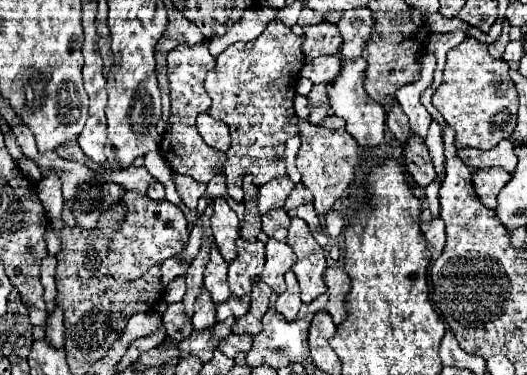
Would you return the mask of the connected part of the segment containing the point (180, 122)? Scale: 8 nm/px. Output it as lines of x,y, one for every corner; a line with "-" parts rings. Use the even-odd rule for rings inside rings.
206,39
194,47
178,45
176,49
170,51
168,83
170,83
170,97
172,97
172,115
168,119
170,129
162,135
162,141
160,141
160,155
166,159
166,163
172,167
174,173
190,175
194,181
204,181
204,183
208,183
216,175
214,167
224,165
226,161
226,155
206,145
194,127
196,115
208,111
212,101
204,89
204,77
212,67
214,67
214,57
208,51

